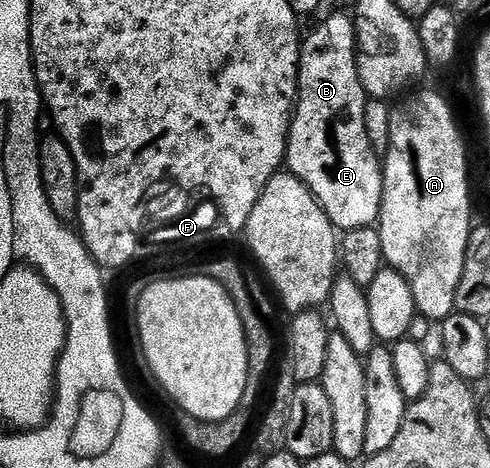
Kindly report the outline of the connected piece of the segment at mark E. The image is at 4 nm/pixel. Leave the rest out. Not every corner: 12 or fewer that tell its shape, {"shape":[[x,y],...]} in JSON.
{"shape":[[352,90],[348,126],[289,121],[284,159],[342,232],[380,214],[382,164]]}

